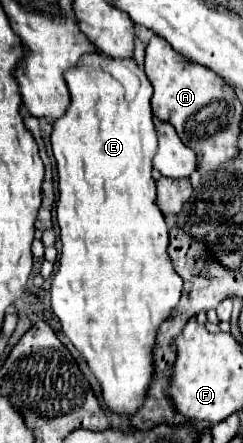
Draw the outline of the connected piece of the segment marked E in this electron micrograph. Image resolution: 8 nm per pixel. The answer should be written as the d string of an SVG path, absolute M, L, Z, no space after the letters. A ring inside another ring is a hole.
M102 53L84 55L74 69L66 71L64 79L68 83L72 101L70 101L70 107L64 113L64 117L60 117L54 123L54 131L50 137L52 153L56 157L56 169L58 169L58 193L60 195L58 195L58 203L56 203L56 219L60 225L60 241L62 241L60 269L58 269L52 289L50 289L52 309L62 323L62 331L72 341L72 345L80 351L80 355L86 359L90 371L98 379L98 383L102 387L104 405L112 413L132 419L132 415L136 415L136 411L140 411L140 407L144 405L146 393L154 381L152 379L152 375L154 375L152 347L156 343L156 333L158 333L160 325L170 317L172 309L180 303L180 291L182 291L182 279L180 279L180 275L176 275L176 271L170 263L170 255L168 255L168 227L166 227L166 221L164 221L160 209L156 207L156 181L152 177L152 155L156 153L158 139L156 139L156 129L152 123L152 109L150 109L152 85L148 81L148 77L144 75L144 71L134 63L134 59L108 59Z

